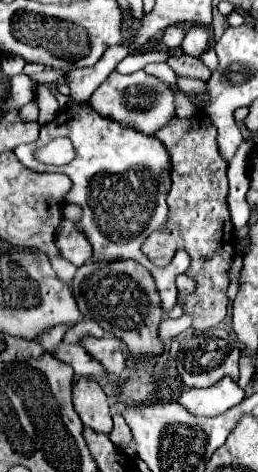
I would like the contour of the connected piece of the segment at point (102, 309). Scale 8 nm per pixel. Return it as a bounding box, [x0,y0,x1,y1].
[72,260,164,356]

